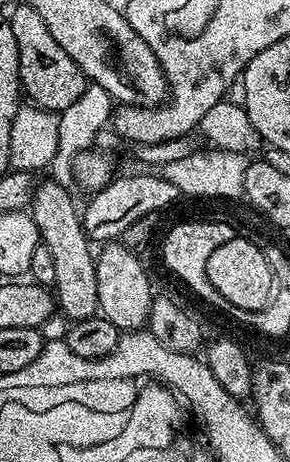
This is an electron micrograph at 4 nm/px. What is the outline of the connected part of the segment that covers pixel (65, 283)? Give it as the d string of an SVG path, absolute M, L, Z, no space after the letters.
M52 180L38 181L33 187L33 201L29 203L27 210L37 225L40 245L51 252L51 260L55 263L52 289L55 291L56 305L60 313L62 310L66 314L66 319L78 322L98 313L99 288L95 276L95 250L90 238L85 235L82 211L73 203L73 199L69 192Z

